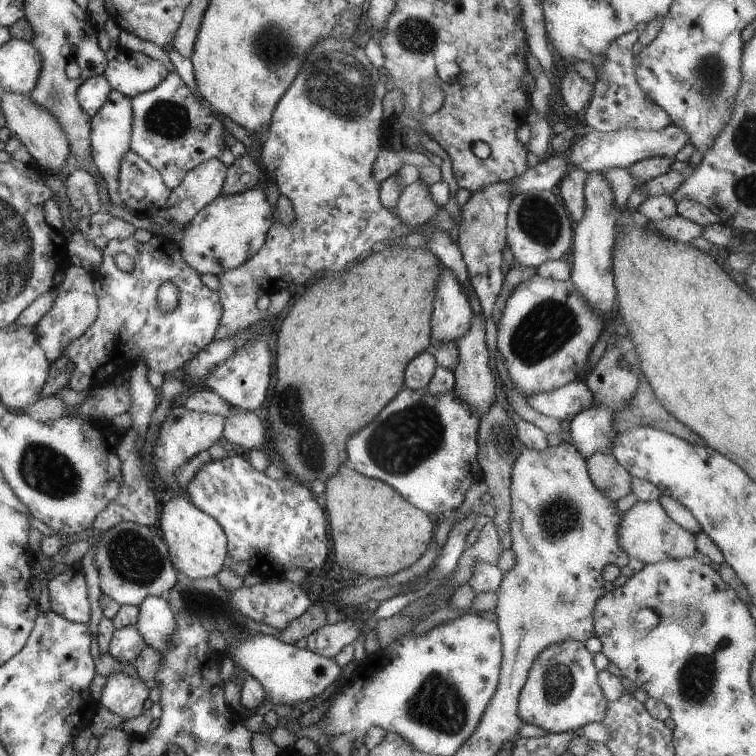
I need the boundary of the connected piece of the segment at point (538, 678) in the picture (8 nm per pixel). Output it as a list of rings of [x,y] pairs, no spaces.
[[[573,640],[549,644],[539,652],[527,671],[527,678],[517,696],[517,716],[527,725],[533,725],[547,734],[561,733],[576,729],[591,722],[603,720],[607,700],[597,680],[597,670],[593,665],[593,654],[589,653],[584,643]]]

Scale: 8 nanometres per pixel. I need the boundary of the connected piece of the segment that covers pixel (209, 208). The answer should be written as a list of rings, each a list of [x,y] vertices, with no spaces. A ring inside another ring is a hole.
[[[255,185],[239,194],[221,194],[204,206],[184,228],[184,234],[177,237],[175,243],[179,248],[180,257],[201,274],[219,276],[259,252],[265,242],[265,235],[271,226],[273,208],[265,198],[262,185]]]

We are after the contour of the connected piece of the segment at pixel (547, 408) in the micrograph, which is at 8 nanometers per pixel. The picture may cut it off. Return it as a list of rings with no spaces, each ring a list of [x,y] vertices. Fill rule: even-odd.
[[[573,380],[549,392],[537,392],[524,398],[527,406],[535,412],[560,421],[567,416],[575,416],[592,405],[592,394],[581,380]]]

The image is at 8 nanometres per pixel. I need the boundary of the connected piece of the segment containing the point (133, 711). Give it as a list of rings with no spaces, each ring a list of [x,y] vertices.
[[[111,672],[106,678],[101,696],[95,700],[98,707],[106,708],[124,719],[147,714],[141,712],[141,708],[149,694],[150,684],[123,672]]]

